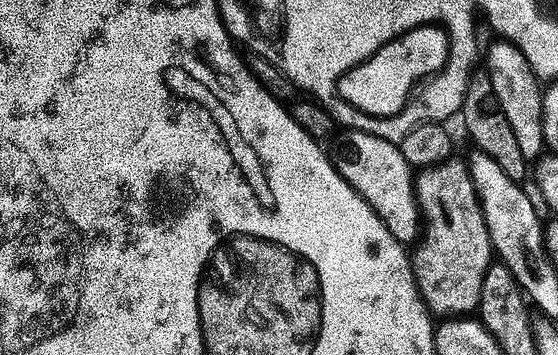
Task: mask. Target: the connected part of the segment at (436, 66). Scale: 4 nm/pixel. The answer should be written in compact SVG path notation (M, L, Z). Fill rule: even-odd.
M435 24L420 26L380 47L369 61L352 67L350 73L343 75L339 81L339 94L363 114L391 118L408 107L407 98L417 81L429 74L438 75L449 61L450 35Z

